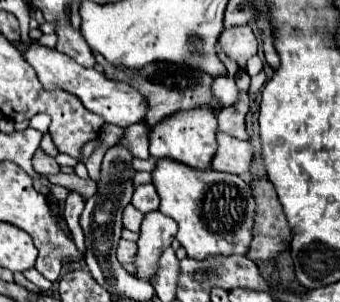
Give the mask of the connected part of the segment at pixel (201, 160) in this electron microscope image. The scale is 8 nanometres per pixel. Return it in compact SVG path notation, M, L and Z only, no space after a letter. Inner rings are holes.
M195 109L165 119L161 125L151 129L149 151L155 159L173 159L201 171L211 169L211 161L217 151L217 115L213 113L213 109Z

